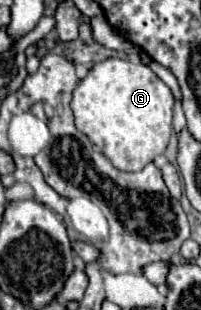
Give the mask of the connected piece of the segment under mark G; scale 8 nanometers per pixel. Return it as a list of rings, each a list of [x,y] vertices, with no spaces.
[[[110,57],[96,63],[72,95],[76,127],[112,161],[116,169],[140,171],[166,151],[172,135],[174,97],[168,85],[148,65]]]

